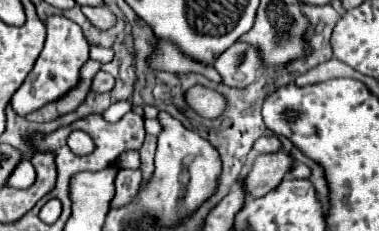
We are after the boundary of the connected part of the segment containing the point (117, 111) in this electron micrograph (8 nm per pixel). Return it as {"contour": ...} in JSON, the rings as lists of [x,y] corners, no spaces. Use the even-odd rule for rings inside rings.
{"contour":[[[117,101],[117,103],[113,103],[107,111],[103,111],[103,117],[107,119],[107,121],[119,121],[125,113],[129,113],[131,111],[131,103],[129,101]]]}

